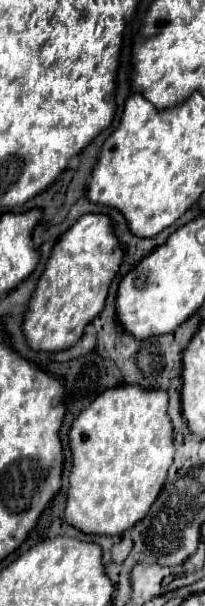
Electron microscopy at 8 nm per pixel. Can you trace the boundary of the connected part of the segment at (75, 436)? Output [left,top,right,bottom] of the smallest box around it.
[65,385,173,535]

